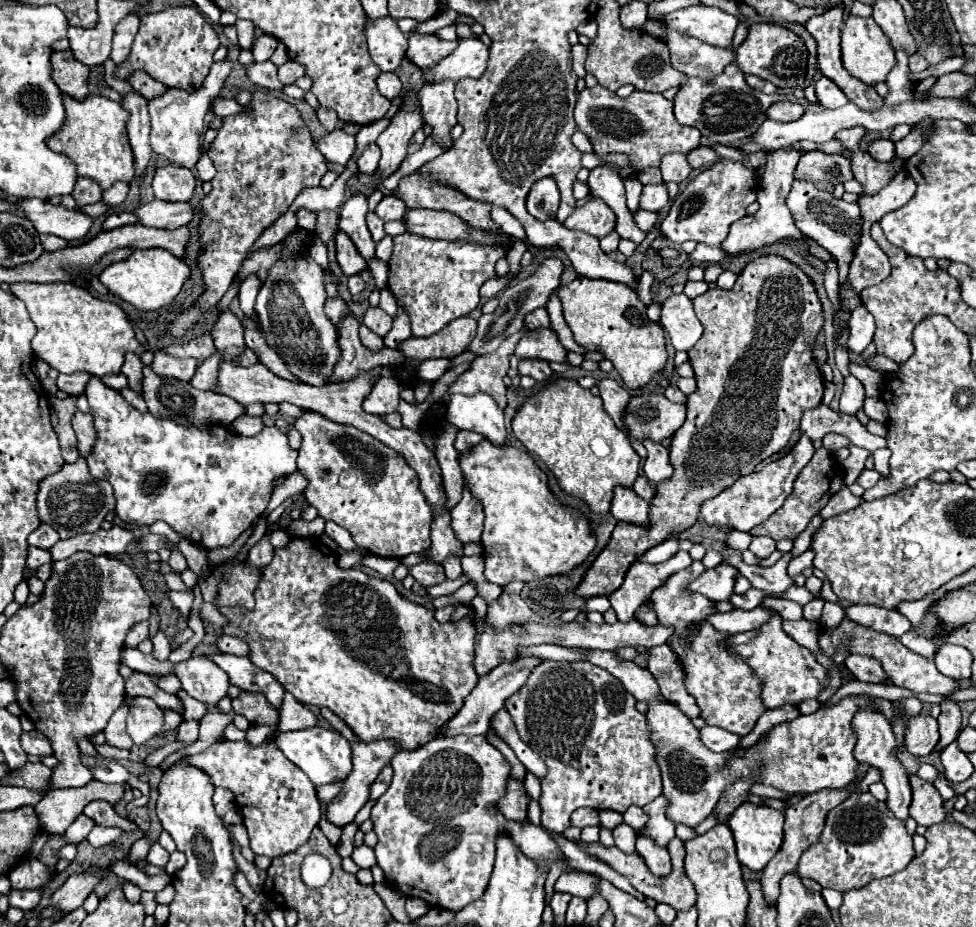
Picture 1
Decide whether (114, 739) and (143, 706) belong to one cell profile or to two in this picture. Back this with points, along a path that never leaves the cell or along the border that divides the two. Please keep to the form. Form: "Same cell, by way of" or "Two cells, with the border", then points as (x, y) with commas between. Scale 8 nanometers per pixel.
Two cells, with the border (130, 699), (126, 727), (128, 733), (130, 734), (130, 737), (132, 737), (133, 744)

